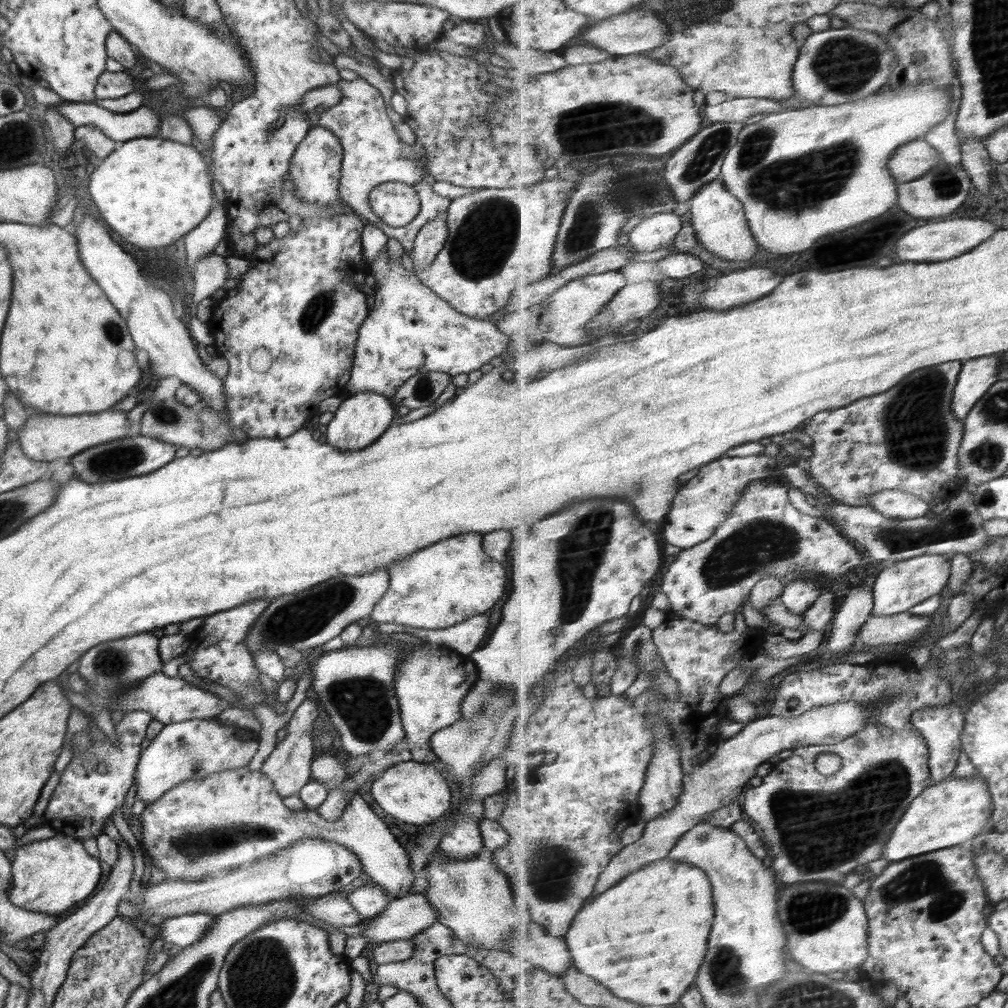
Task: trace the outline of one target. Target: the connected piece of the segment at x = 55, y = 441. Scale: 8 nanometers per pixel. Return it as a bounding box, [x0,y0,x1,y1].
[18,409,138,461]

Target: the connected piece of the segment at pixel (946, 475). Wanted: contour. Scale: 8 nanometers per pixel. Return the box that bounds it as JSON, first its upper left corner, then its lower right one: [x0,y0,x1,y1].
[802,360,966,506]

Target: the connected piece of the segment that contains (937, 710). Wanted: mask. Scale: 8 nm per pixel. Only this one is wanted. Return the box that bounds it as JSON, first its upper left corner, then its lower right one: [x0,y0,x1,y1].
[913,702,966,786]

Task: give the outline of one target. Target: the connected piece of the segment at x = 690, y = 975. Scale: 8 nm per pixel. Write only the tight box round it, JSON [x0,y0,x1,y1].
[565,857,717,1006]

